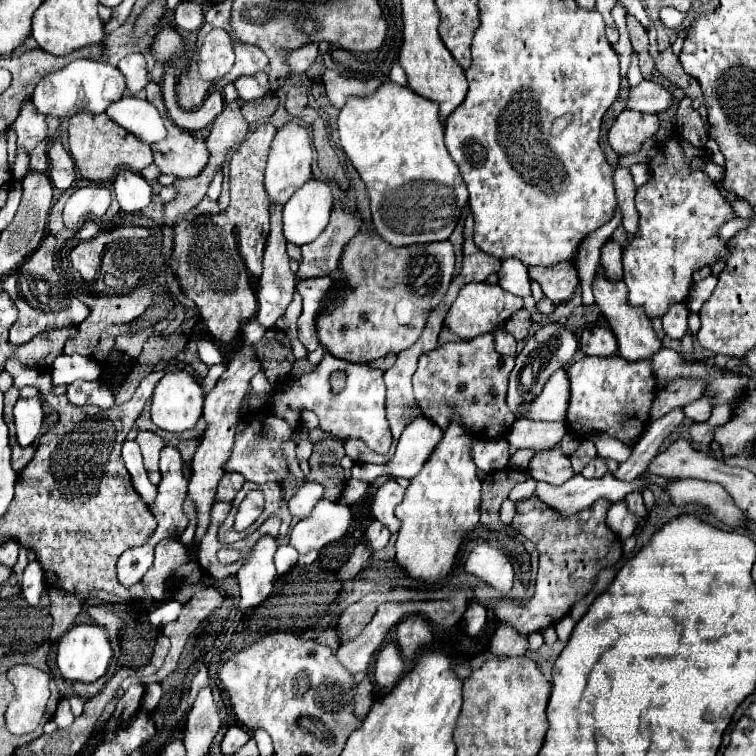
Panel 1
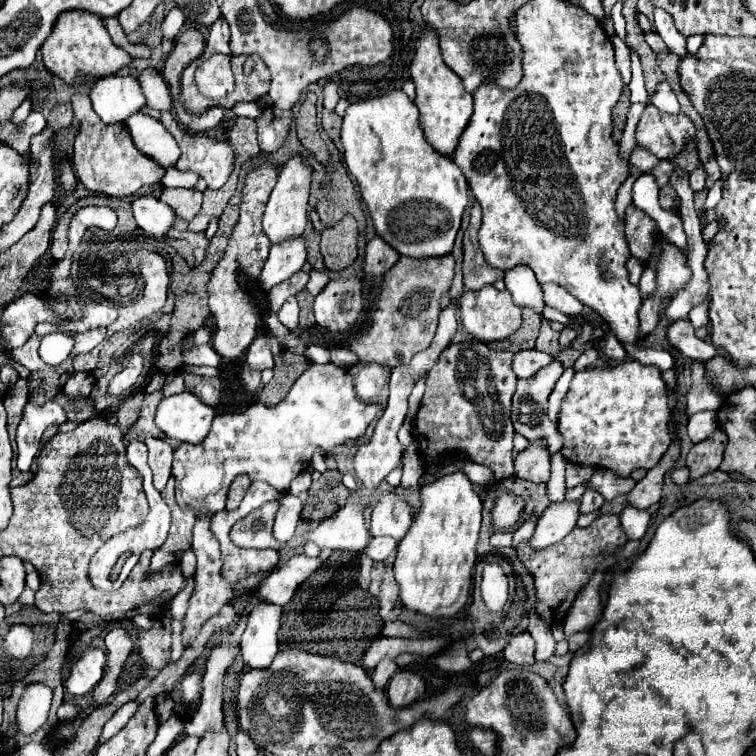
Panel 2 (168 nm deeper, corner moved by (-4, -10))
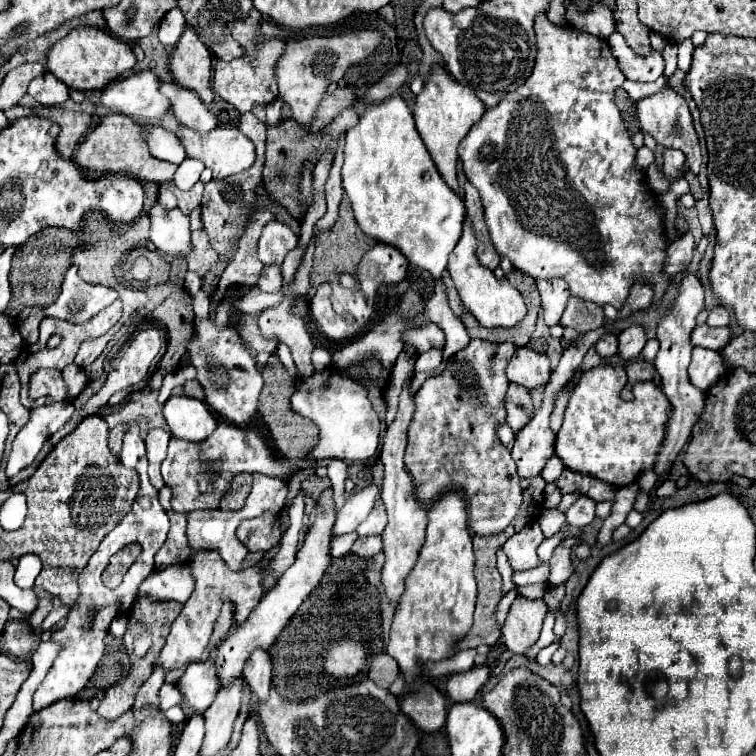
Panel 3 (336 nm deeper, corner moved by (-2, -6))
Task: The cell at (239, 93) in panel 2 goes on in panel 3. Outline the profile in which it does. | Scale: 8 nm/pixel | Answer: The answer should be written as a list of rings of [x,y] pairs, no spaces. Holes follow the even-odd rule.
[[[255,10],[251,12],[251,16],[247,20],[231,22],[229,30],[231,30],[233,38],[245,50],[245,56],[235,58],[231,62],[215,60],[215,68],[213,68],[213,90],[221,98],[225,98],[229,104],[233,104],[241,114],[251,112],[255,106],[267,106],[277,98],[275,64],[277,64],[277,58],[283,54],[285,42],[277,38],[261,40],[259,24],[261,24],[261,14]]]

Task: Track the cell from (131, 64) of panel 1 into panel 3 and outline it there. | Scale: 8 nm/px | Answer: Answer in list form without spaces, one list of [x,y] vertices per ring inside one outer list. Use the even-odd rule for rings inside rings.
[[[161,82],[161,92],[171,100],[173,114],[183,126],[199,132],[207,132],[217,126],[217,116],[203,104],[203,100],[193,90],[187,90],[179,84]]]

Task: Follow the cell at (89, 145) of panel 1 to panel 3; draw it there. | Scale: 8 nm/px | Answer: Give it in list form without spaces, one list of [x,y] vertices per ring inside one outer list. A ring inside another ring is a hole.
[[[113,114],[113,116],[103,118],[103,124],[97,126],[91,134],[87,134],[85,142],[79,144],[79,148],[75,150],[75,162],[79,162],[79,166],[85,168],[85,172],[95,174],[95,176],[103,176],[107,172],[129,174],[139,180],[157,182],[157,184],[173,180],[173,174],[177,170],[175,164],[161,162],[149,154],[147,142],[143,138],[143,126],[123,114]],[[81,160],[85,160],[85,162],[81,162]]]

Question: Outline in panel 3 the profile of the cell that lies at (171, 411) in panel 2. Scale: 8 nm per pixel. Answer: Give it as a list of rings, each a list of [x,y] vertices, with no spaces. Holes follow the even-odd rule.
[[[171,396],[163,406],[163,414],[171,434],[189,442],[203,442],[217,424],[207,404],[189,396]]]

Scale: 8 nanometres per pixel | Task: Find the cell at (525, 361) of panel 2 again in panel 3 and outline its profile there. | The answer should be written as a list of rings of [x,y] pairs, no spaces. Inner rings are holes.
[[[517,348],[507,366],[509,382],[523,386],[529,392],[543,388],[549,382],[549,376],[551,376],[549,358],[529,348]]]

